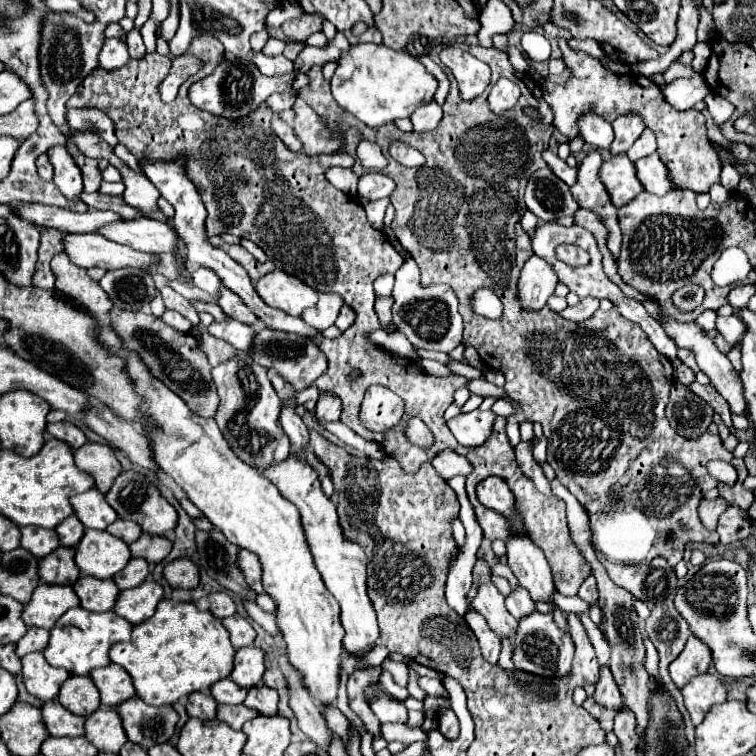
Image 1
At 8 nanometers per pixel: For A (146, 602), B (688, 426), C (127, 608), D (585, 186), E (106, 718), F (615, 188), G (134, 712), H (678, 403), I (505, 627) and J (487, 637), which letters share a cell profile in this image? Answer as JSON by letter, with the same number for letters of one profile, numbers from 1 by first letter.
{"A":1,"B":2,"C":1,"D":3,"E":4,"F":5,"G":6,"H":2,"I":7,"J":8}

